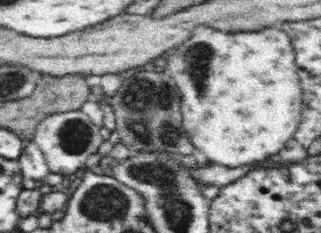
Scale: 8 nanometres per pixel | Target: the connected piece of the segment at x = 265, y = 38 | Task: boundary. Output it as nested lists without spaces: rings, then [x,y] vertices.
[[[278,25],[262,31],[236,33],[197,26],[181,46],[172,49],[187,56],[187,66],[177,68],[177,72],[171,74],[181,92],[183,128],[190,143],[201,150],[211,163],[237,168],[267,161],[283,151],[283,146],[301,122],[303,100],[295,51],[285,31]]]

